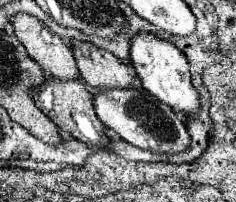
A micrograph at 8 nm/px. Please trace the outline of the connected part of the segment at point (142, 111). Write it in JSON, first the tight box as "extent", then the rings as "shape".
{"extent":[92,85,190,155],"shape":[[[138,85],[126,89],[98,89],[92,95],[92,105],[98,119],[130,145],[148,149],[152,153],[168,153],[168,155],[180,153],[190,145],[186,125],[172,111],[172,107],[160,103],[154,95],[148,95],[148,91],[144,91]]]}

